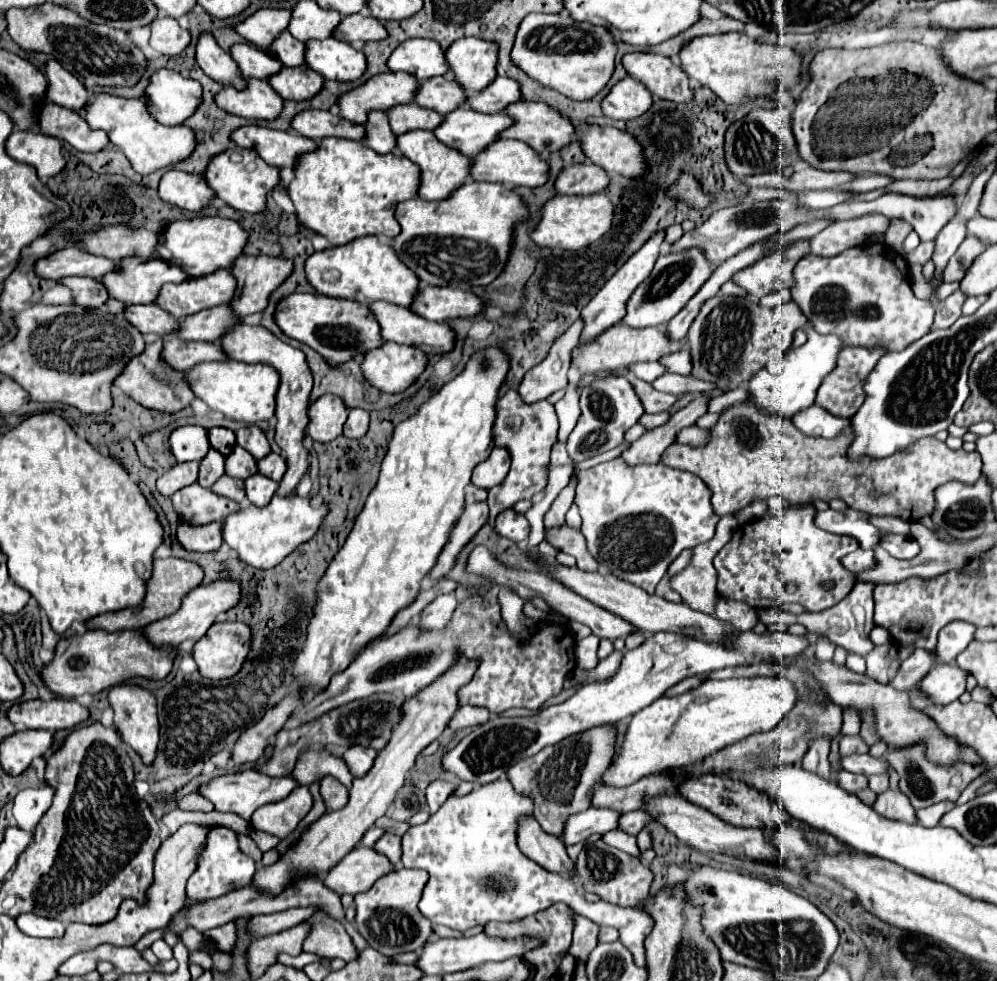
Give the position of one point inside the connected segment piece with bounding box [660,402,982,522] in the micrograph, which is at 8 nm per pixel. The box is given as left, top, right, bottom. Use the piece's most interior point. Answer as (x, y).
(749, 455)

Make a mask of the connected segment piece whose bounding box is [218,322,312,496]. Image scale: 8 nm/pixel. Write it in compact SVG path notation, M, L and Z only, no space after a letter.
M238 322L236 326L232 326L232 330L228 330L220 338L218 344L224 350L224 354L232 360L236 358L236 360L242 360L242 362L252 362L252 356L256 356L256 362L270 364L280 374L280 388L276 392L276 418L278 418L276 444L284 452L288 470L282 476L276 494L288 496L290 492L296 490L298 482L308 472L308 460L306 460L308 452L302 446L302 440L304 440L304 428L308 424L308 396L310 396L310 390L312 390L312 374L310 374L308 362L304 358L304 352L298 350L298 348L292 348L290 344L286 344L282 340L278 340L264 326L250 326L246 322Z

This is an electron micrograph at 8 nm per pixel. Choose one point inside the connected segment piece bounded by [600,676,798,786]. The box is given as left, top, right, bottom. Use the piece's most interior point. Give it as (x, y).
(671, 732)

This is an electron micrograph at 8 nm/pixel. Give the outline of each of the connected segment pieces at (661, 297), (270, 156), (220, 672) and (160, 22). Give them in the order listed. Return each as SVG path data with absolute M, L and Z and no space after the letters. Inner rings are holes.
M686 250L684 254L666 254L660 256L654 264L652 274L634 290L630 300L626 302L626 316L620 320L620 324L626 324L630 328L646 328L646 326L662 326L672 318L672 314L678 314L684 308L684 302L696 294L696 290L708 280L716 264L710 264L700 250Z
M262 126L236 128L230 132L230 140L236 146L258 152L258 156L266 160L270 166L290 166L290 168L296 162L296 154L304 154L316 148L316 144L310 138Z
M214 622L192 648L192 658L206 678L234 676L250 650L250 628L244 622Z
M156 16L150 22L150 46L164 56L178 56L190 42L188 30L180 28L174 18Z

